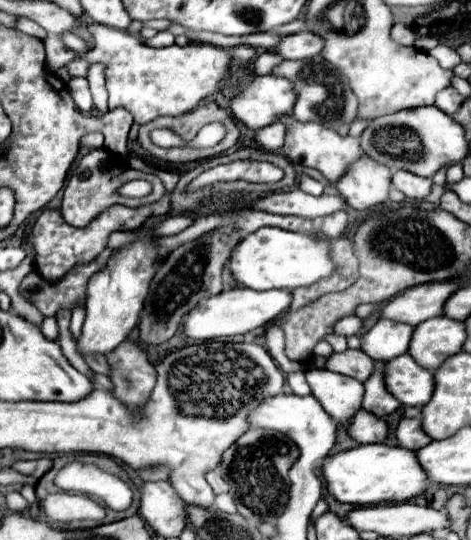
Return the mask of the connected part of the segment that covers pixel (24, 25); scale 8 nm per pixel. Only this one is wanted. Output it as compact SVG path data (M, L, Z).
M18 19L18 31L26 33L26 35L32 35L32 37L36 37L40 41L46 39L46 29L42 29L38 23L34 23L30 19Z

